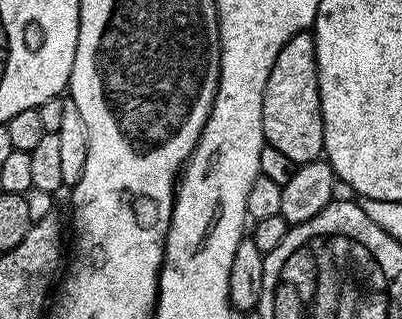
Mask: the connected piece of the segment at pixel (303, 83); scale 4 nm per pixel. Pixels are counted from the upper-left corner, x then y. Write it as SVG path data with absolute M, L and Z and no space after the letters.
M310 34L295 35L277 53L263 94L263 137L266 146L285 153L297 165L314 163L323 155L323 106L319 100L319 74L315 60L315 40Z

